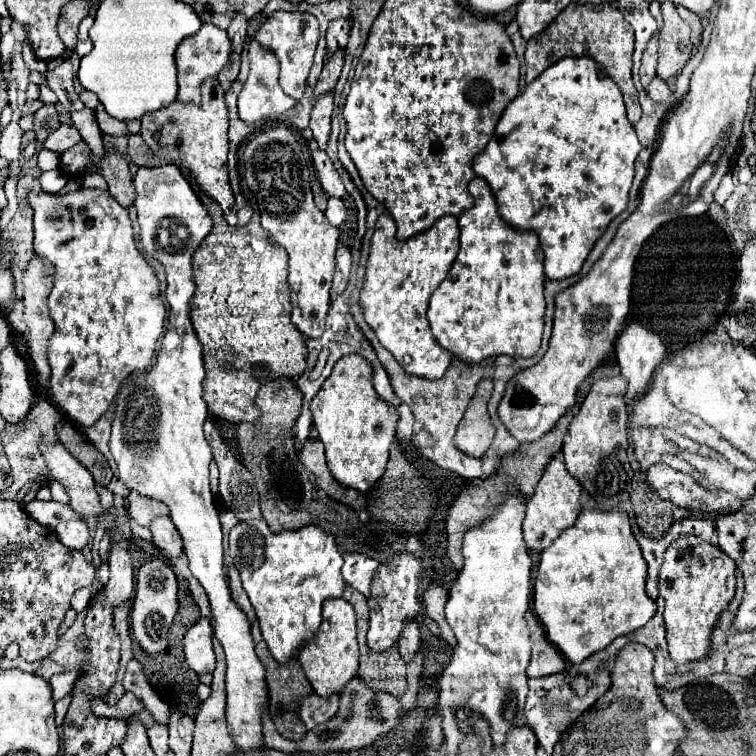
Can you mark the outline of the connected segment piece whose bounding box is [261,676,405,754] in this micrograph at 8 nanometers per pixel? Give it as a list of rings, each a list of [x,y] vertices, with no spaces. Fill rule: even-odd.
[[[353,678],[351,682],[345,684],[343,692],[341,692],[341,700],[339,700],[339,712],[335,714],[333,720],[329,720],[327,724],[317,726],[315,730],[309,730],[307,736],[301,742],[289,742],[285,740],[273,726],[269,714],[267,714],[267,706],[263,706],[263,742],[265,746],[273,748],[273,750],[281,750],[281,752],[295,752],[295,750],[303,750],[303,752],[339,752],[339,750],[357,750],[363,748],[367,744],[371,744],[377,736],[389,732],[397,722],[399,716],[405,710],[401,708],[399,700],[395,696],[389,696],[387,692],[379,692],[379,690],[371,690],[371,686],[367,686],[361,678]]]

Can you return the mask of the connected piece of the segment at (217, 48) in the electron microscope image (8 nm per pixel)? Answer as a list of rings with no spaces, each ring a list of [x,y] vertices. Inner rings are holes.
[[[203,24],[201,30],[195,36],[189,36],[187,42],[183,42],[177,48],[177,70],[179,70],[179,94],[177,98],[183,102],[199,102],[199,84],[207,76],[217,76],[219,70],[227,64],[231,52],[231,44],[227,38],[227,32],[221,28],[215,28],[213,24]]]

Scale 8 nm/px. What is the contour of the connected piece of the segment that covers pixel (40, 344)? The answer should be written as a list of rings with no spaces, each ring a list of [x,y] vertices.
[[[33,254],[25,274],[23,274],[23,302],[25,302],[25,322],[31,328],[31,338],[29,338],[29,352],[31,352],[31,360],[33,360],[33,372],[37,376],[39,384],[45,384],[45,380],[49,378],[49,362],[47,362],[47,342],[53,334],[53,320],[49,316],[49,308],[47,308],[47,296],[53,288],[53,264],[43,258]]]

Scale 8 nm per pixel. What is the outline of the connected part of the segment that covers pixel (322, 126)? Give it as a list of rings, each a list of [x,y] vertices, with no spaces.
[[[333,92],[323,94],[317,98],[313,112],[311,112],[311,132],[315,140],[319,142],[319,148],[325,150],[327,140],[329,140],[329,130],[331,130],[331,110],[333,110]]]

